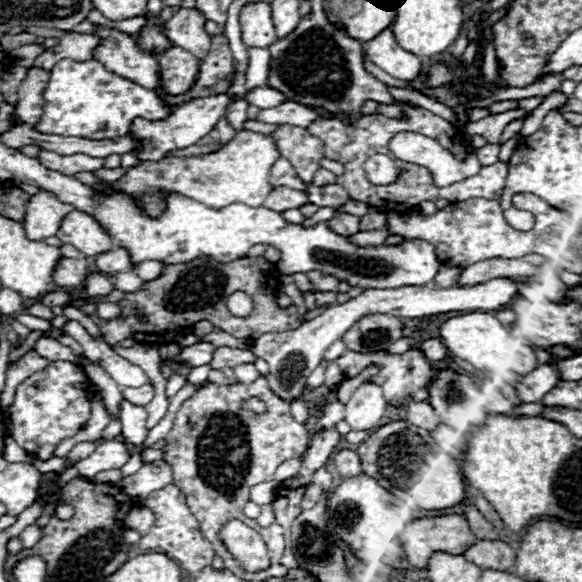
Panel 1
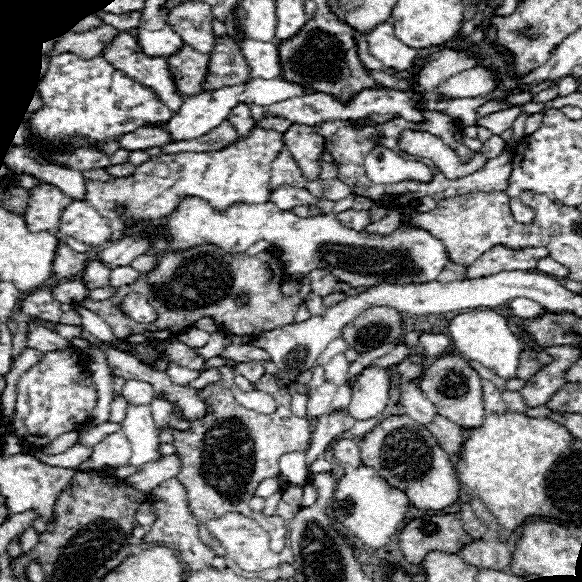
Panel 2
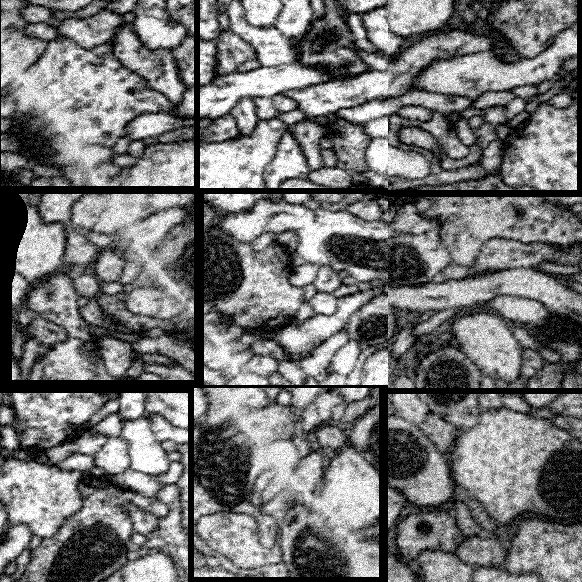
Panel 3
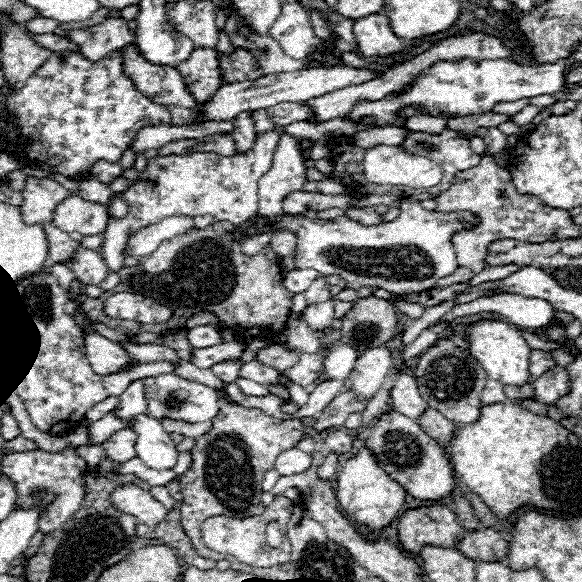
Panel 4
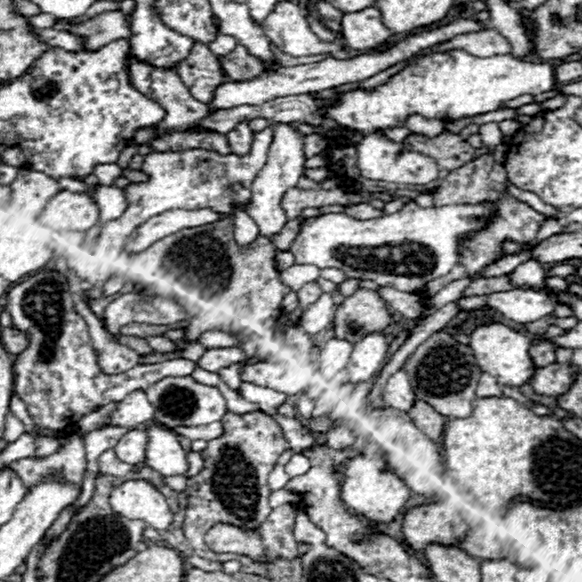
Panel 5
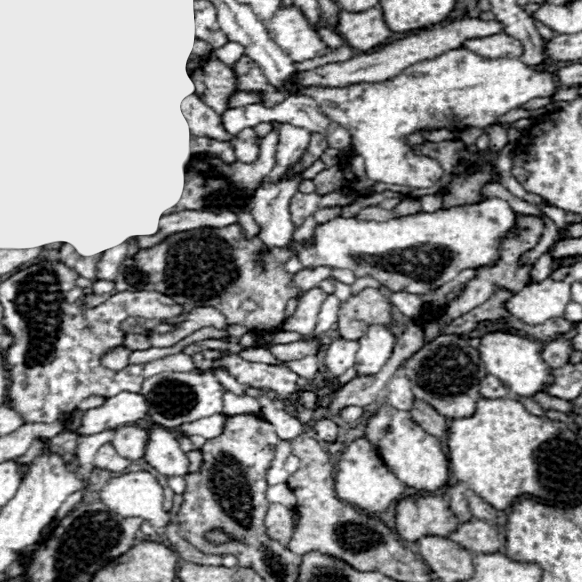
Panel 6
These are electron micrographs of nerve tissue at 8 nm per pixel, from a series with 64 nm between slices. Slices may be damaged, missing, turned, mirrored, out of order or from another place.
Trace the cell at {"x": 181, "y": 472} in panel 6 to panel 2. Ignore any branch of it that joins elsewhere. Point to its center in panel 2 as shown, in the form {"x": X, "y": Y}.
{"x": 139, "y": 426}

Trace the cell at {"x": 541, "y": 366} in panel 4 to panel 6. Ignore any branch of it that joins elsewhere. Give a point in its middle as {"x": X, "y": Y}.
{"x": 557, "y": 354}

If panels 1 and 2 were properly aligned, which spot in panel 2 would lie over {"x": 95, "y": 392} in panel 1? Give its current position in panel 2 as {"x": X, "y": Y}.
{"x": 97, "y": 388}

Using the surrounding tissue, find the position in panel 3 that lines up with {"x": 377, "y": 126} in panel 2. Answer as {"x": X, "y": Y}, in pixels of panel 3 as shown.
{"x": 380, "y": 116}

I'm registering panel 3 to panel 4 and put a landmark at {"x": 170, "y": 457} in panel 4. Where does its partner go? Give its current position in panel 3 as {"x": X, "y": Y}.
{"x": 167, "y": 465}

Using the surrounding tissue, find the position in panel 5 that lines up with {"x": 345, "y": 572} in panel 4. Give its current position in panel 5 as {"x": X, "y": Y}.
{"x": 350, "y": 575}

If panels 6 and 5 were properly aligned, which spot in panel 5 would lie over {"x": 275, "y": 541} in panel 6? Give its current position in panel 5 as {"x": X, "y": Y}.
{"x": 280, "y": 544}

